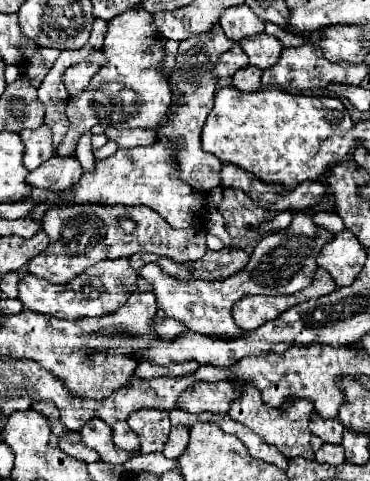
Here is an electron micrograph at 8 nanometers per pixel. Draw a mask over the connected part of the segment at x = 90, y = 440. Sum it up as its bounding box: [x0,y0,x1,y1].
[80,418,130,464]

